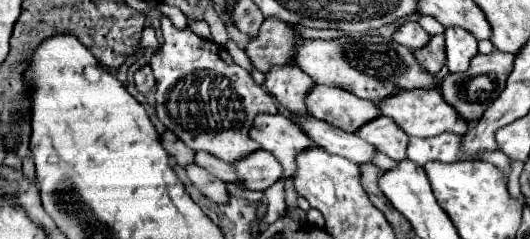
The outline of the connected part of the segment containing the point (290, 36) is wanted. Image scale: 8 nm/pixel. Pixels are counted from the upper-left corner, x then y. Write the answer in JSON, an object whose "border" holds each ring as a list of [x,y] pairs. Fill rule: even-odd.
{"border":[[[266,19],[260,27],[260,33],[252,37],[246,45],[246,55],[252,65],[266,73],[272,65],[286,65],[294,57],[294,43],[300,37],[288,23],[278,19]]]}

